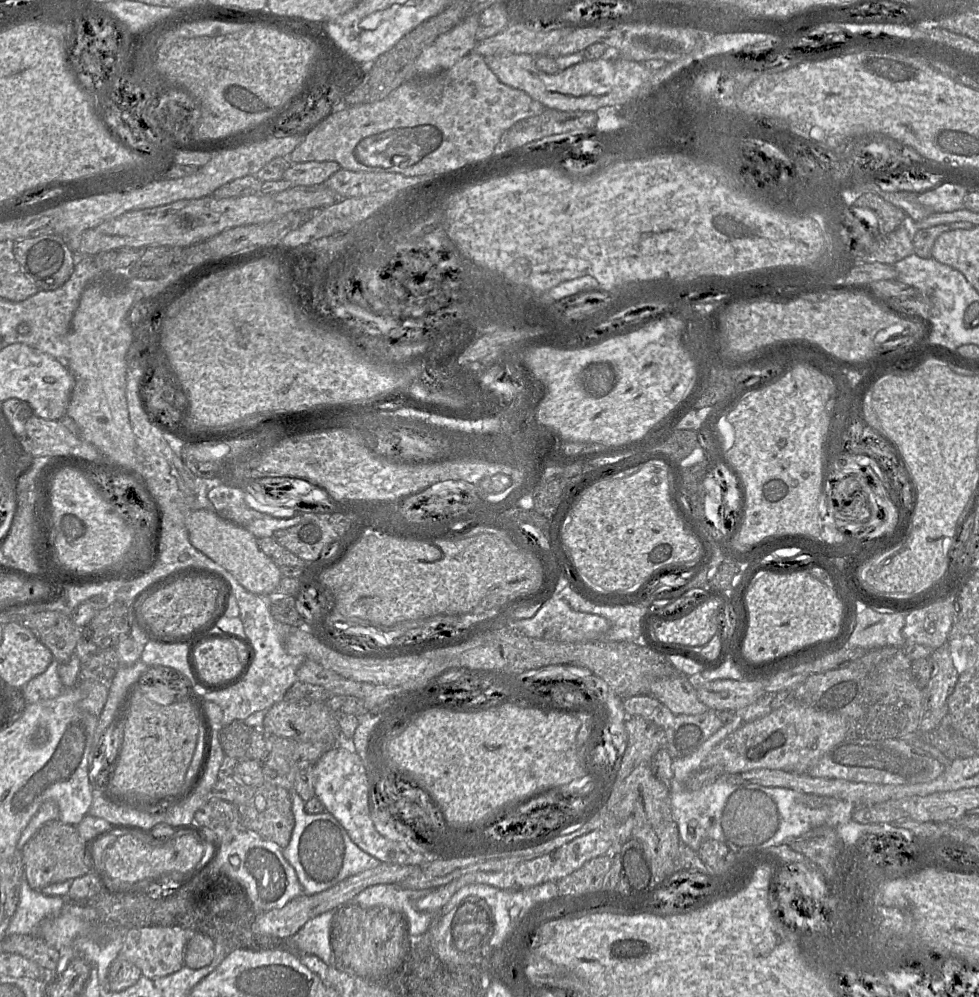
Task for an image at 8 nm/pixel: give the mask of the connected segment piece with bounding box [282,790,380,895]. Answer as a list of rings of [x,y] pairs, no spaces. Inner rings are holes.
[[[289,790],[294,828],[289,844],[282,849],[283,857],[294,868],[304,895],[325,891],[342,880],[377,867],[380,861],[361,850],[349,837],[342,825],[327,811],[320,814],[307,814],[305,801],[294,791]]]

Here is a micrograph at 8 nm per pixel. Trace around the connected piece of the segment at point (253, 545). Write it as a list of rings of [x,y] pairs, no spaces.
[[[194,510],[188,513],[185,526],[190,543],[229,571],[246,590],[256,595],[275,596],[275,589],[282,578],[280,568],[258,547],[257,538],[251,532],[223,519],[214,510]]]

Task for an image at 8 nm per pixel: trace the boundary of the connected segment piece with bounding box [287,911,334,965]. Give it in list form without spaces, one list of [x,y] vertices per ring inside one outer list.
[[[334,911],[324,912],[309,921],[289,940],[289,950],[317,956],[328,965],[334,965],[330,931]]]

